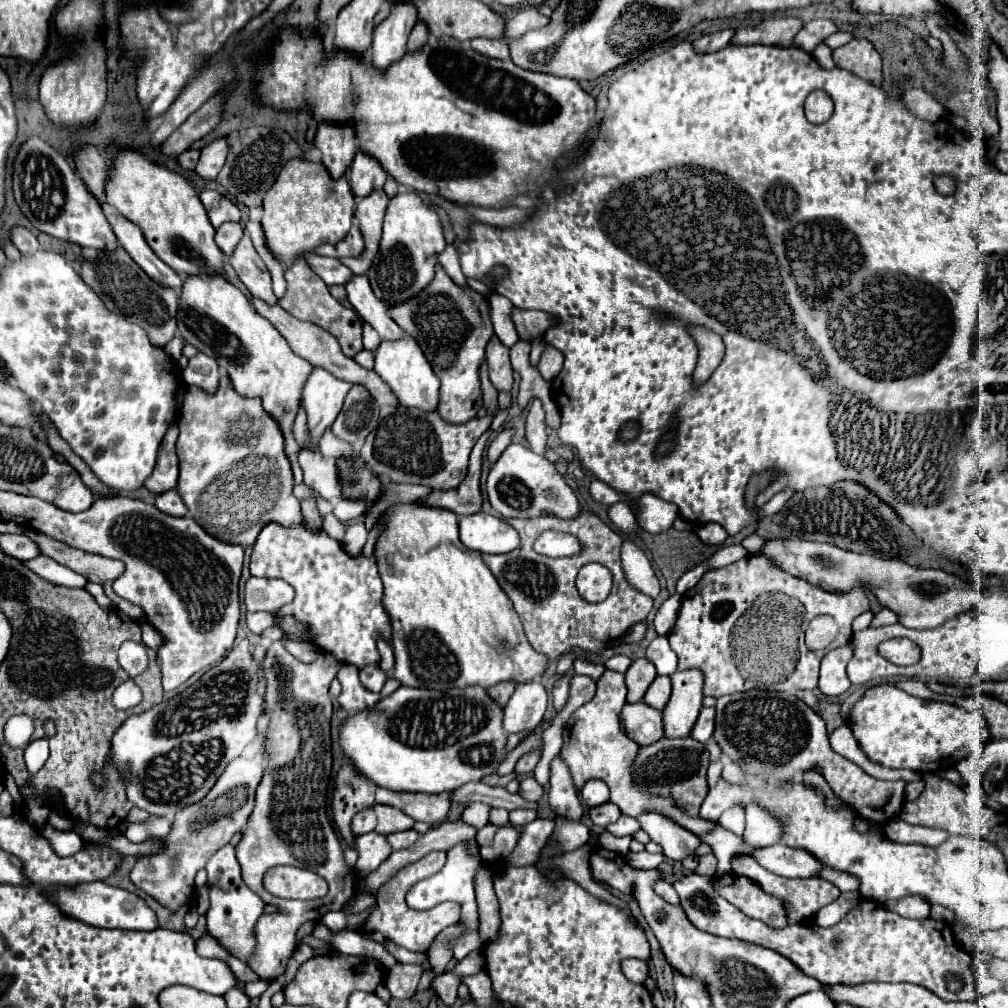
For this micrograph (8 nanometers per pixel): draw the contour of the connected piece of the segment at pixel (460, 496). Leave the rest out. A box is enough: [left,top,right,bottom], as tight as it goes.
[425,428,493,518]

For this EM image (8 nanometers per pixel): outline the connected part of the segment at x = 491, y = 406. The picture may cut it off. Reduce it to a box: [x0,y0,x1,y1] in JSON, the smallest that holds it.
[481,364,497,414]

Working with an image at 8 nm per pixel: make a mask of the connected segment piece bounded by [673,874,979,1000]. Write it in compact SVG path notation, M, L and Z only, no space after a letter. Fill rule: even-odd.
M689 874L673 884L681 898L683 912L693 926L723 938L737 938L749 944L771 948L787 956L805 974L823 984L857 986L863 982L911 982L929 988L943 1000L977 1000L977 990L971 972L971 954L953 938L951 924L931 918L909 920L887 910L873 900L861 900L859 908L849 912L833 928L815 924L793 924L785 928L769 928L767 924L745 916L713 888L713 876ZM947 974L961 976L963 988L951 992L947 988Z

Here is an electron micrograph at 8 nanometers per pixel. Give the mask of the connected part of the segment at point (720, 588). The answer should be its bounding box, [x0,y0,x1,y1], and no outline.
[669,554,869,696]

